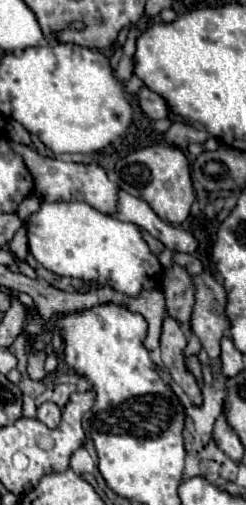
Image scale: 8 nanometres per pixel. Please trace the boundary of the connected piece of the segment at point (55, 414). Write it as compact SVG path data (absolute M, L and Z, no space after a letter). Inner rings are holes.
M46 402L46 404L38 406L36 418L38 418L40 422L44 422L48 428L56 428L56 426L60 424L60 416L62 416L60 408L58 408L56 404L52 404L52 402Z

